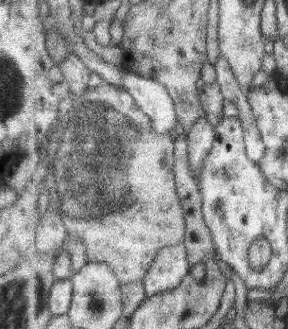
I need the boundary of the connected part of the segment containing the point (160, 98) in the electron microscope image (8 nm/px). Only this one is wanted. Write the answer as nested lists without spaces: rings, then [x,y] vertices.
[[[125,70],[121,85],[135,97],[143,111],[153,119],[155,131],[170,133],[179,123],[176,99],[158,78],[144,76],[140,71]]]

